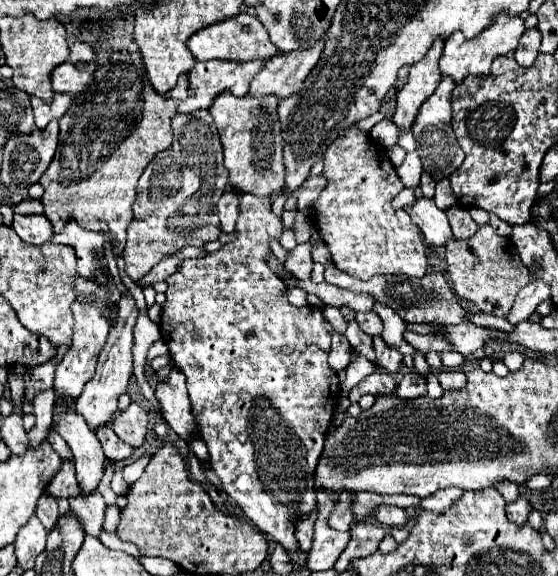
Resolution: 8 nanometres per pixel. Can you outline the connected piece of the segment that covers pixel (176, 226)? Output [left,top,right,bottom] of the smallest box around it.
[124,109,228,281]

